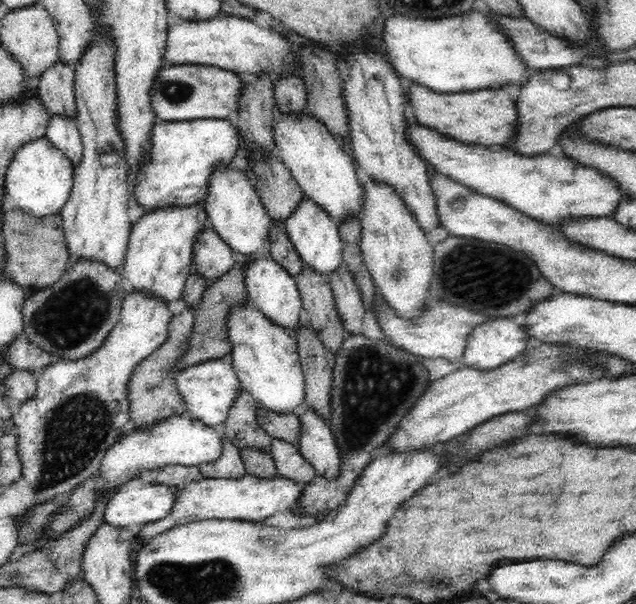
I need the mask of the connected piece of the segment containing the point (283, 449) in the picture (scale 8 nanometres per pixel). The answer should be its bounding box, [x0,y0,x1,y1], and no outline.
[271,438,316,485]

